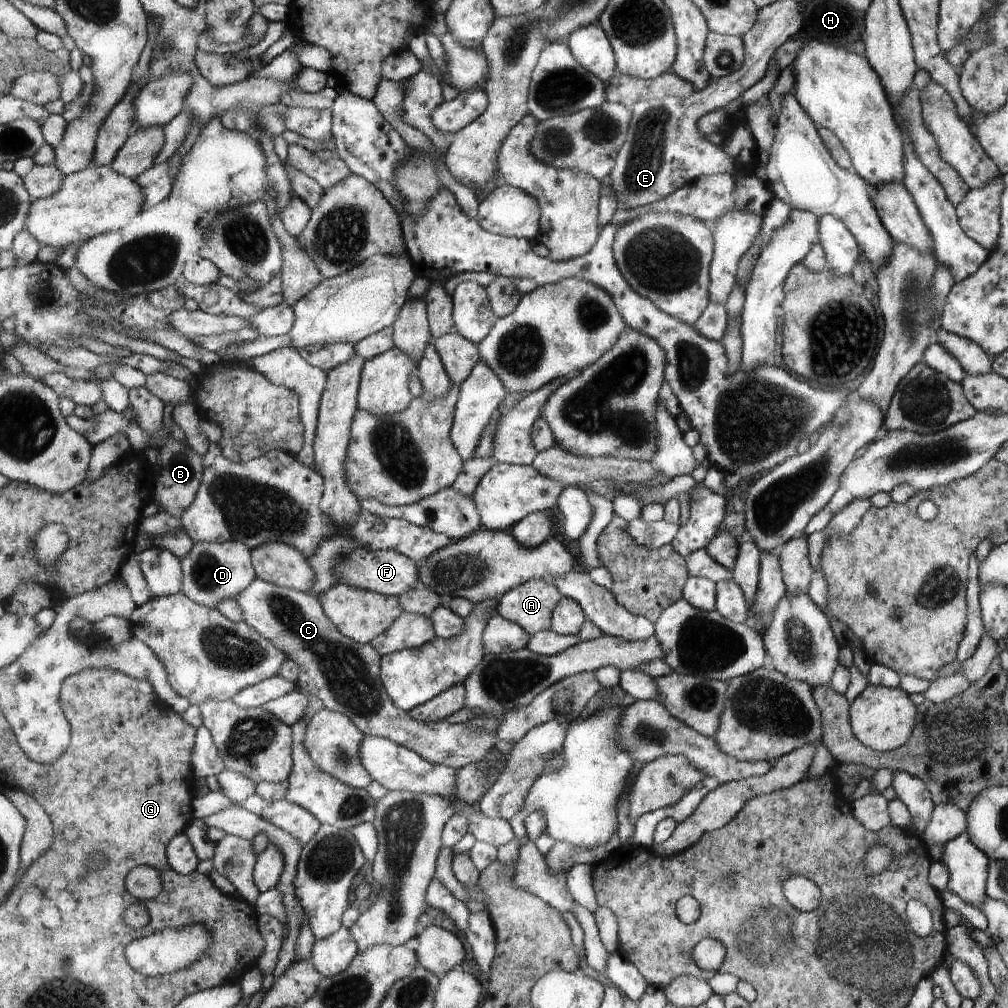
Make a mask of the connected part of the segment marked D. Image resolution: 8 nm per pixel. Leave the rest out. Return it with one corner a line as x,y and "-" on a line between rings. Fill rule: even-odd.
240,541
197,543
193,551
181,560
181,568
183,581
180,593
211,609
219,609
224,601
237,599
257,578
252,564
252,550

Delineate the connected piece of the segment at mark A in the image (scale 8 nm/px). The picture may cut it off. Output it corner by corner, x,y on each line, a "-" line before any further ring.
532,579
501,595
497,612
501,617
520,625
531,636
552,629
552,613
563,598
560,590
549,579

